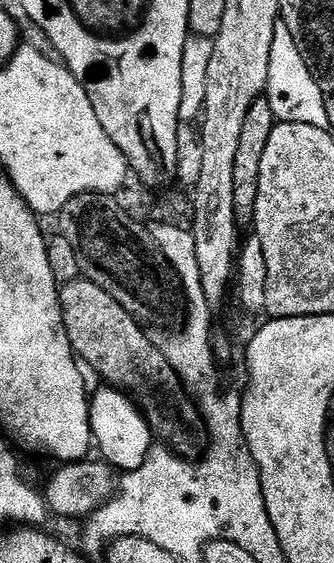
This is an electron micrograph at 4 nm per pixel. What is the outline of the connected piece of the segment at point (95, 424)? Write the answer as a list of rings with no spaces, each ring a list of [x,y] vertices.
[[[101,387],[100,391],[91,397],[88,409],[92,439],[98,445],[103,463],[127,474],[138,470],[148,460],[148,453],[154,447],[154,429],[146,419],[145,413],[125,393],[111,387]]]

